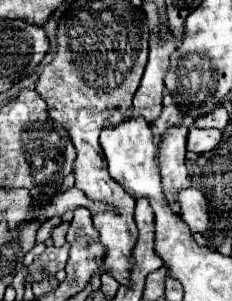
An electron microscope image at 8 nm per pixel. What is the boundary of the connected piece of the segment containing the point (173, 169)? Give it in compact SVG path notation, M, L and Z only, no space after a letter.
M176 124L170 126L160 142L158 142L158 160L160 160L160 172L162 172L162 190L170 206L178 212L176 206L176 192L180 188L190 186L188 170L184 164L186 156L186 136L188 136L188 124Z

